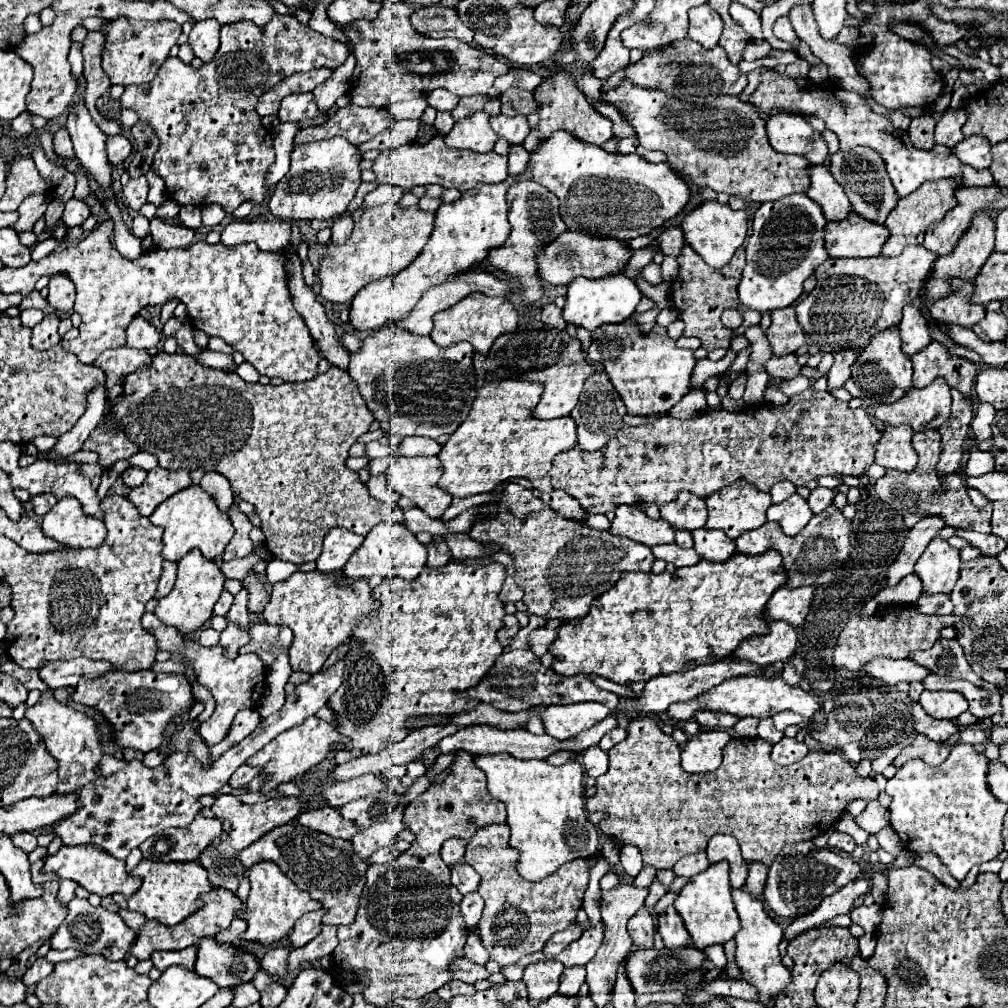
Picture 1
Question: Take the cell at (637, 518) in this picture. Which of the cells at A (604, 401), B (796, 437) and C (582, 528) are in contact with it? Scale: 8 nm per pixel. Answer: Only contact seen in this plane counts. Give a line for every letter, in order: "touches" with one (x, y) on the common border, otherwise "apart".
A: apart
B: touches (630, 505)
C: touches (629, 538)

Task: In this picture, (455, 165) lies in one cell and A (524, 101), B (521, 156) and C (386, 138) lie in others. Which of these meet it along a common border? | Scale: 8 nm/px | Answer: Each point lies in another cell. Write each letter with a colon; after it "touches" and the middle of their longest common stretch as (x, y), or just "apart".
A: apart
B: touches (508, 165)
C: touches (398, 145)

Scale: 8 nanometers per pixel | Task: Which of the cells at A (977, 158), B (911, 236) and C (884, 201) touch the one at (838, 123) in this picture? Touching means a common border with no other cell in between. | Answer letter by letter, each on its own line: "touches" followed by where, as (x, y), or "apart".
A: touches (957, 157)
B: touches (930, 180)
C: touches (880, 160)

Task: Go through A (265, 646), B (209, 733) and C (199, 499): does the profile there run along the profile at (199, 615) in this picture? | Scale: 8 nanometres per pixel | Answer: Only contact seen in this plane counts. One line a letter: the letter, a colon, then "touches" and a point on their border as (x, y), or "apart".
A: apart
B: touches (170, 625)
C: touches (200, 552)

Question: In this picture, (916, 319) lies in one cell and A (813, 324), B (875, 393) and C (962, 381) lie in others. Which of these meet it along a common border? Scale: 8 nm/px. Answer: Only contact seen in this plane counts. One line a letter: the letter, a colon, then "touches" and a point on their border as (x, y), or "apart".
A: touches (902, 312)
B: touches (900, 343)
C: touches (921, 350)

